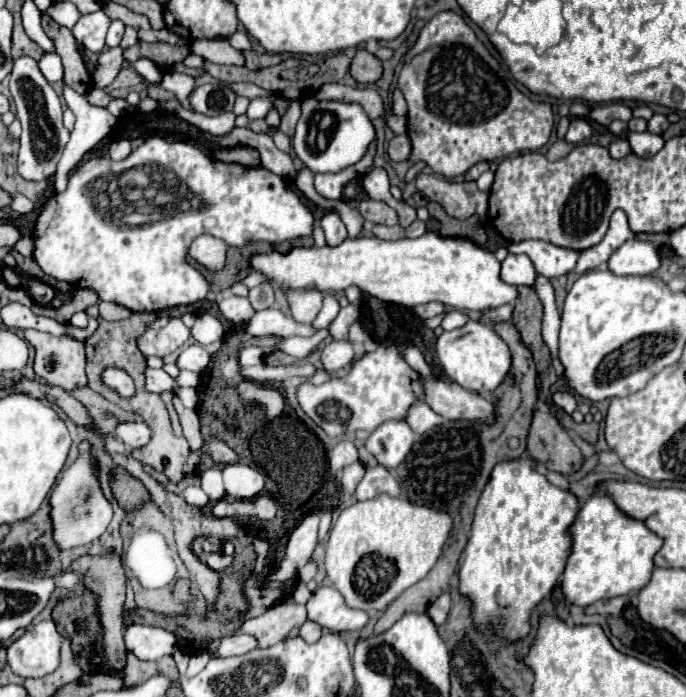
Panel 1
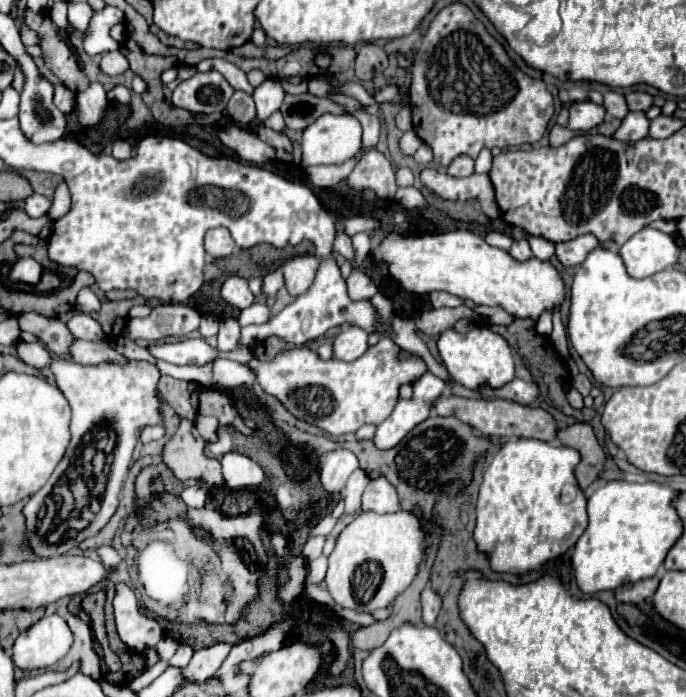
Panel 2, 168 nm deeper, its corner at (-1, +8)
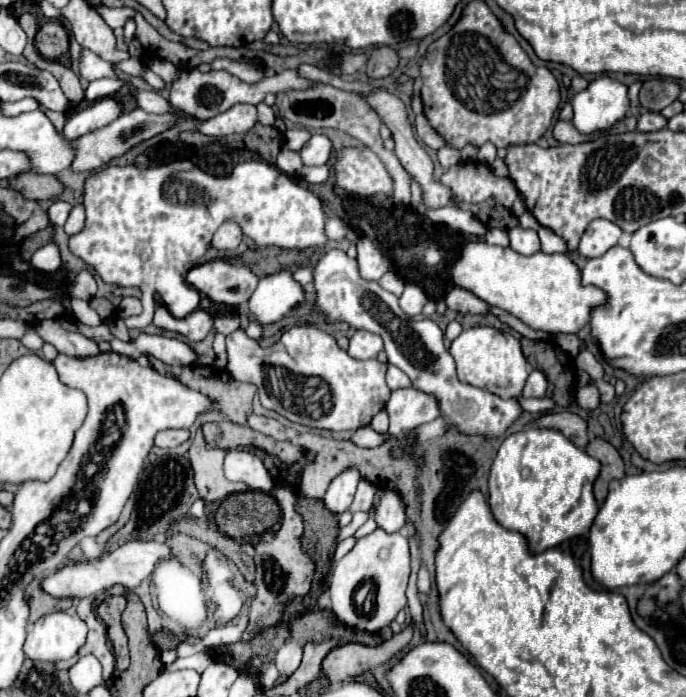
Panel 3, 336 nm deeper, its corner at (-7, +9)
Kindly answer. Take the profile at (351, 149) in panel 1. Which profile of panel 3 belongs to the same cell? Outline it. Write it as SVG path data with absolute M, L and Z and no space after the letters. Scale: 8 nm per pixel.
M315 133L301 149L303 165L307 167L325 165L331 159L331 151L333 151L333 141L323 133Z

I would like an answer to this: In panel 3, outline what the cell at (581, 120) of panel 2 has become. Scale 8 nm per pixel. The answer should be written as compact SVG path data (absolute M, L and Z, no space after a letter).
M599 77L591 81L585 91L575 93L571 105L575 111L573 125L577 131L603 131L627 115L627 87L611 77Z

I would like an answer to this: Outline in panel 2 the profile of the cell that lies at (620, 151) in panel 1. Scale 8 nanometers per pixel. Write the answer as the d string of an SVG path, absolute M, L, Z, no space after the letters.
M629 112L615 132L615 138L623 142L637 142L649 134L649 124L651 122L647 120L645 112Z

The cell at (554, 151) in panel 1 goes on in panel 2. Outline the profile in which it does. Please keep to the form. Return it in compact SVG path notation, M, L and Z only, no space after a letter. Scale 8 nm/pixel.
M555 124L555 126L551 128L551 132L549 132L549 142L551 142L551 146L555 148L555 146L561 146L561 144L565 144L567 140L571 140L571 136L573 136L573 132L571 132L569 128L563 128L563 126Z

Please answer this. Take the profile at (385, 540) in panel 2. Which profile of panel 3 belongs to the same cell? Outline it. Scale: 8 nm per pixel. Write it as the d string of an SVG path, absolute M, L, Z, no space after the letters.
M377 527L373 533L357 539L355 547L331 569L331 607L337 619L349 627L377 633L387 627L407 605L405 589L411 573L409 541L403 533L387 533Z

